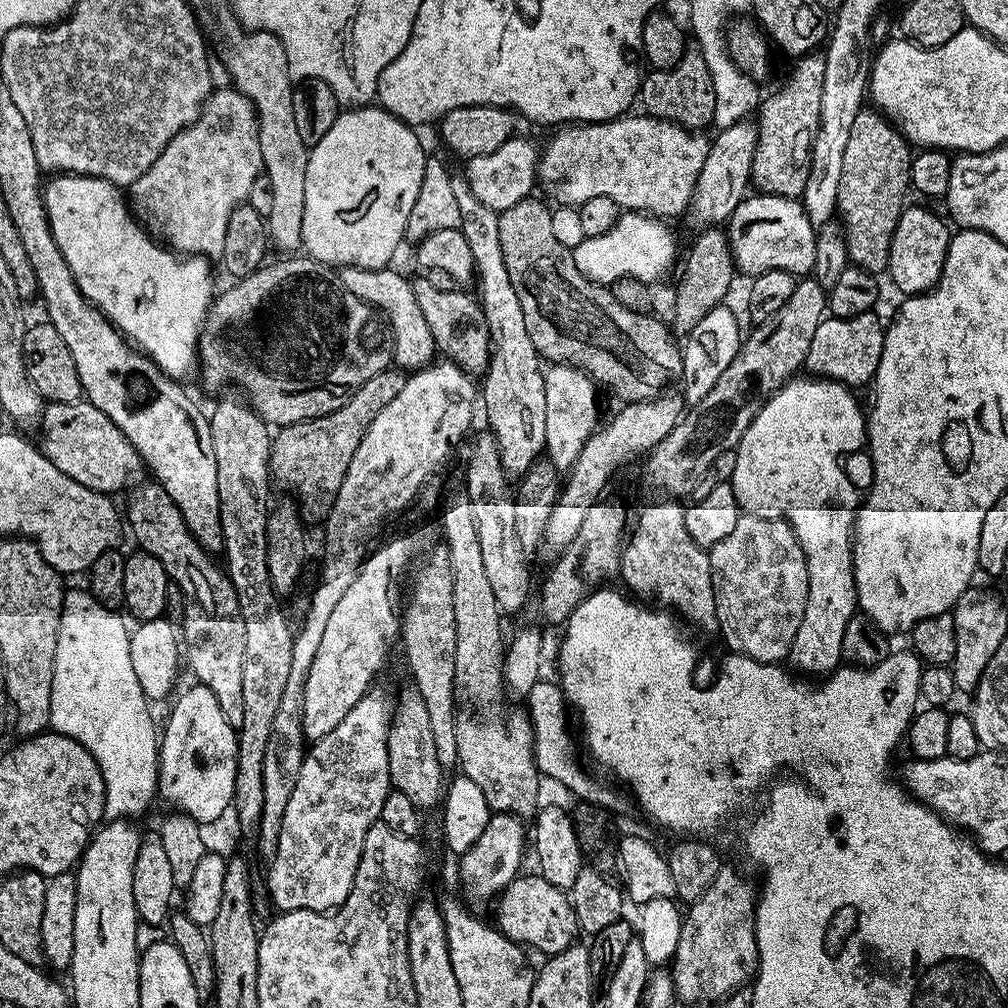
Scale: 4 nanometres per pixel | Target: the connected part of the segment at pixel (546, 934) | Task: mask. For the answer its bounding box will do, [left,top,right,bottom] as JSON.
[495,875,578,957]

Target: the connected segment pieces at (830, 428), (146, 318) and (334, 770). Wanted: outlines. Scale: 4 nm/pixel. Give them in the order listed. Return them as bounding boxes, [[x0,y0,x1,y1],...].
[[730,378,866,674],[42,174,214,378],[270,686,394,913]]

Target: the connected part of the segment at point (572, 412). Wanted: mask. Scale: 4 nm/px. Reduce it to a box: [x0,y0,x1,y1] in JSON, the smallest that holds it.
[544,364,600,470]

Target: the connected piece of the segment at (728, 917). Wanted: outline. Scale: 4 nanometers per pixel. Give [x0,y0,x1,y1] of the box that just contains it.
[674,866,760,1004]

